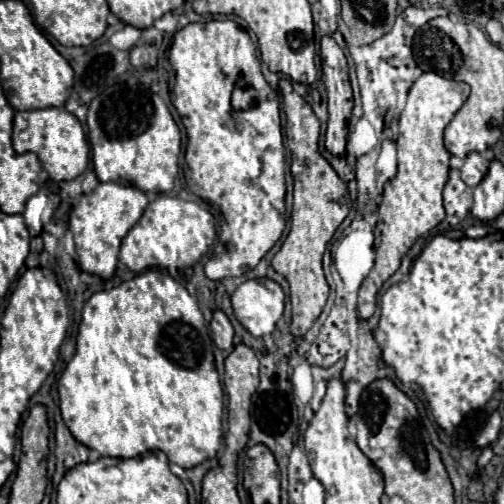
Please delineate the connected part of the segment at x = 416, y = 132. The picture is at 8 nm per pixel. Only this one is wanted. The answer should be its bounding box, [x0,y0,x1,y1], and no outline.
[359,72,469,320]

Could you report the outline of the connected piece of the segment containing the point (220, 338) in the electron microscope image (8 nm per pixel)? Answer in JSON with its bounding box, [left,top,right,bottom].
[211,310,233,350]

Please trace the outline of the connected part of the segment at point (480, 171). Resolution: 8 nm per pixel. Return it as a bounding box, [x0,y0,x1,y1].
[461,152,489,186]

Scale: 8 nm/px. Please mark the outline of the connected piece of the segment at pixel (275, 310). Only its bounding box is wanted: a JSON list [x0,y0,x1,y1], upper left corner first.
[231,278,285,338]

